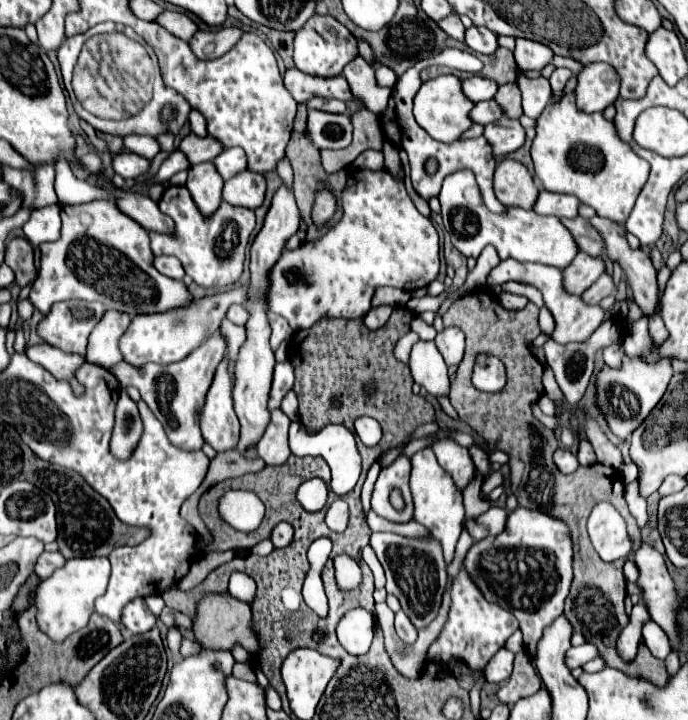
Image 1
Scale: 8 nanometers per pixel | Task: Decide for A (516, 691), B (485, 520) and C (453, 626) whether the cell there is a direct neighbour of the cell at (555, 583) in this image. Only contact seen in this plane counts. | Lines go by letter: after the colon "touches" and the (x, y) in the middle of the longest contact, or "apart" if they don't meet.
A: touches (528, 653)
B: touches (497, 534)
C: touches (489, 600)

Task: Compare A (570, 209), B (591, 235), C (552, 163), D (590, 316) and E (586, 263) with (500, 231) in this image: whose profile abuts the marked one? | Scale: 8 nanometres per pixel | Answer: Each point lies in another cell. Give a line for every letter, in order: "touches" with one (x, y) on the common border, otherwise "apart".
A: touches (546, 215)
B: touches (570, 234)
C: apart
D: touches (533, 263)
E: touches (572, 260)

